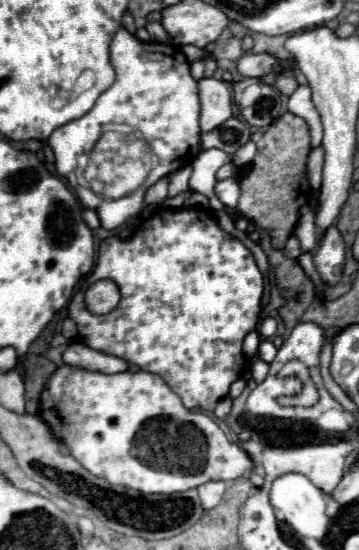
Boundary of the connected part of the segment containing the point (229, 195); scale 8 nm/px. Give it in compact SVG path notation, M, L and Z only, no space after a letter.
M223 179L223 181L217 181L215 185L215 195L229 207L229 209L235 209L237 205L237 199L239 199L239 181L237 179Z

